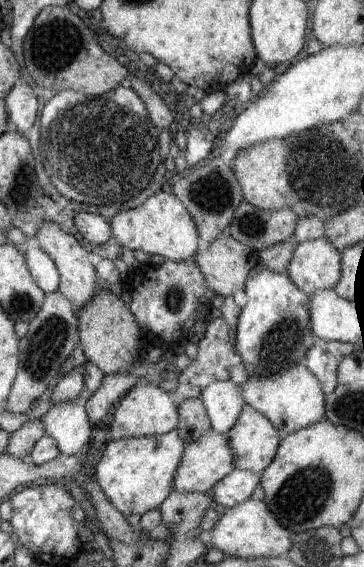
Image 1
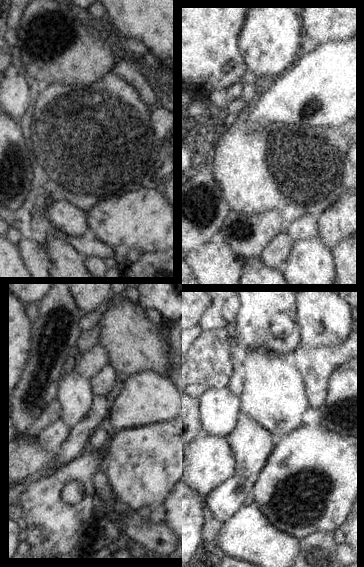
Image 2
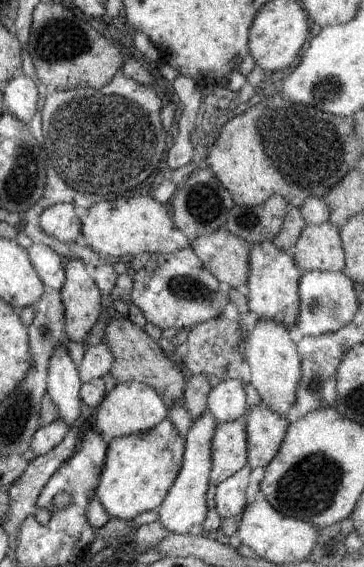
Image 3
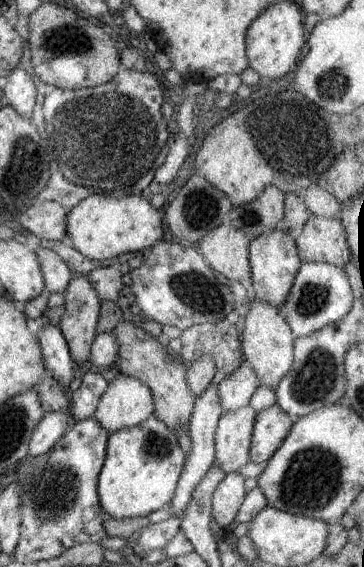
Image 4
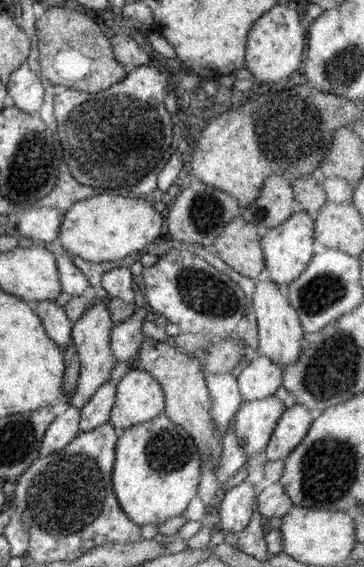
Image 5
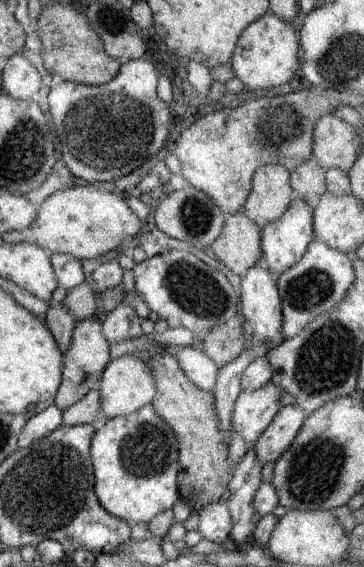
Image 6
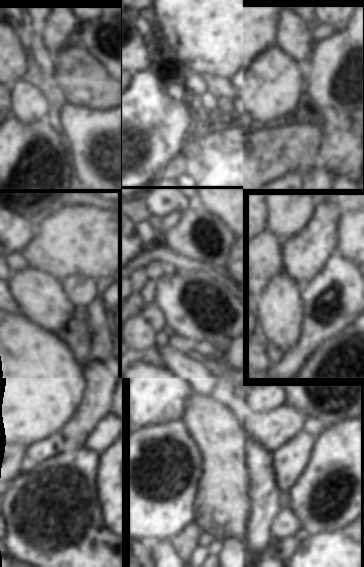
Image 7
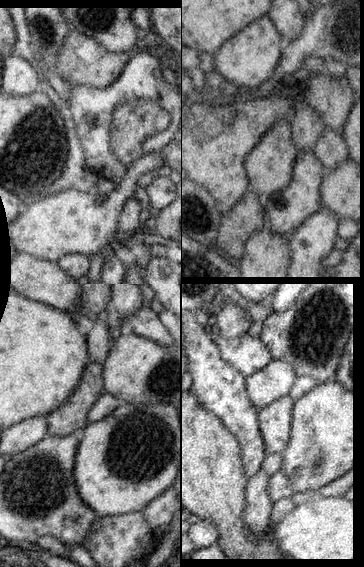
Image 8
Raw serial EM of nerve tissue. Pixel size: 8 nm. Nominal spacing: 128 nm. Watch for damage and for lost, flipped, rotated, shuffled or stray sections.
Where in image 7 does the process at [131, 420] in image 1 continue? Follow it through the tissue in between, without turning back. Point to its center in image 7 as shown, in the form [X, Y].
[155, 394]

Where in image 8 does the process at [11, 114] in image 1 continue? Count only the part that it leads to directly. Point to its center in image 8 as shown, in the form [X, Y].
[20, 78]

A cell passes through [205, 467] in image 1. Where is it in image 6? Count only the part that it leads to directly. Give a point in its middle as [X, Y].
[254, 411]

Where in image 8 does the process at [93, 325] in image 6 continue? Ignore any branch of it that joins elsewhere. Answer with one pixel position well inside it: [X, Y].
[72, 417]

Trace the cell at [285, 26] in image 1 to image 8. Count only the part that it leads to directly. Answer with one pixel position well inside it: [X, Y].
[249, 60]

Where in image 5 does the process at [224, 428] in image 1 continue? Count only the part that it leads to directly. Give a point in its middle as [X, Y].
[263, 377]

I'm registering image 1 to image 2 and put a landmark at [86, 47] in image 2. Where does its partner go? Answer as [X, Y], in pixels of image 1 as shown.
[95, 54]

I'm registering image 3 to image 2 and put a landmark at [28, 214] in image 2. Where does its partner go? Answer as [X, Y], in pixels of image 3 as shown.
[37, 221]

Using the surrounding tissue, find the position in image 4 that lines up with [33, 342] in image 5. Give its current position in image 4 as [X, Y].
[20, 336]

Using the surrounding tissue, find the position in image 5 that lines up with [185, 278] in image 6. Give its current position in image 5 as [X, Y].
[196, 279]

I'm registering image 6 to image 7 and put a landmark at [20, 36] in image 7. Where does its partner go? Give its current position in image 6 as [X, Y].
[12, 7]

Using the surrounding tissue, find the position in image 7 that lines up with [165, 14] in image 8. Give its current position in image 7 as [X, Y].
[175, 23]

